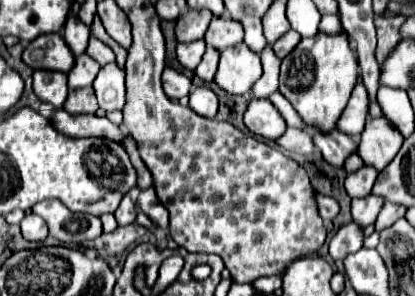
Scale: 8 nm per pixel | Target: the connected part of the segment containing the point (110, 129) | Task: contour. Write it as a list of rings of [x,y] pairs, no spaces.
[[[55,110],[53,126],[71,136],[71,138],[87,138],[87,136],[99,136],[99,138],[111,138],[119,144],[123,144],[125,134],[117,124],[113,124],[107,118],[99,118],[95,114],[67,114],[65,110]]]

